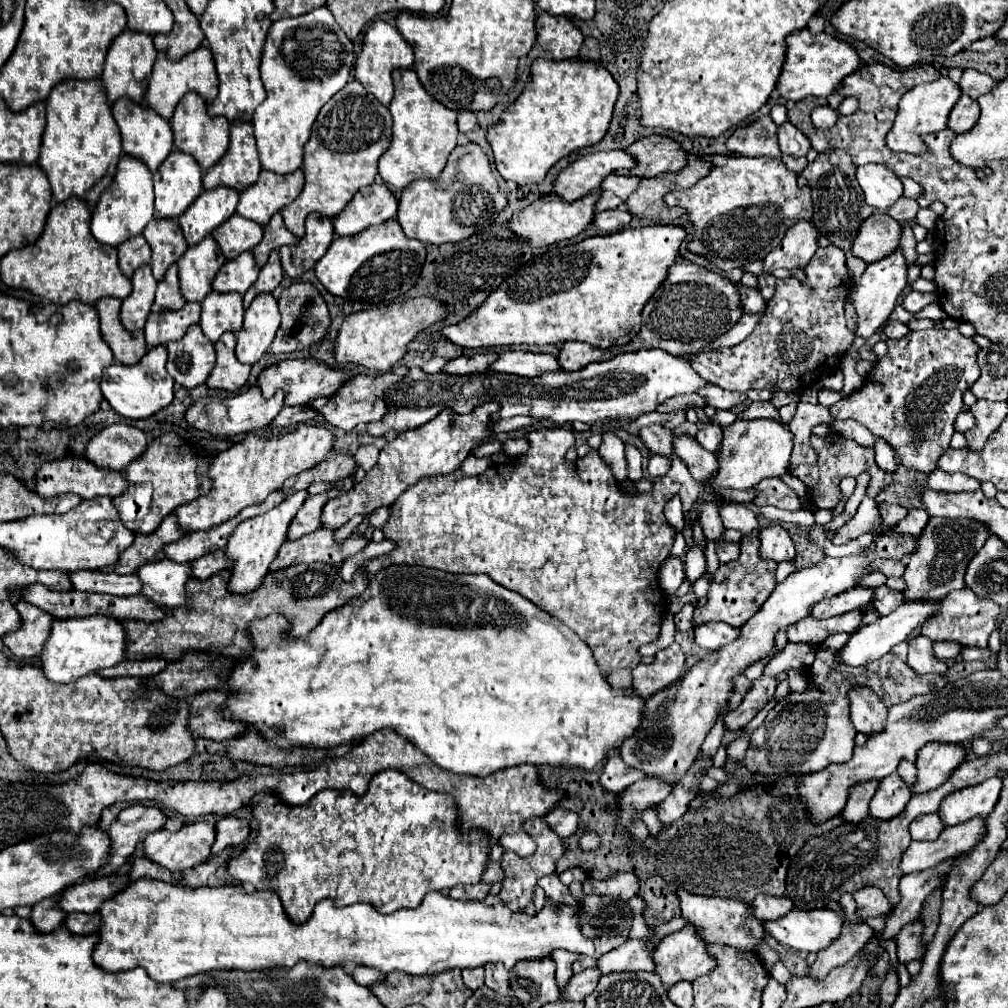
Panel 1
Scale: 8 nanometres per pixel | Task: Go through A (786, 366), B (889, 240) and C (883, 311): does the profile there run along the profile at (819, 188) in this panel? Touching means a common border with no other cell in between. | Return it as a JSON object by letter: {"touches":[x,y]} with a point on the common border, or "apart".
{"A":{"touches":[845,261]},"B":{"touches":[854,239]},"C":{"touches":[861,274]}}

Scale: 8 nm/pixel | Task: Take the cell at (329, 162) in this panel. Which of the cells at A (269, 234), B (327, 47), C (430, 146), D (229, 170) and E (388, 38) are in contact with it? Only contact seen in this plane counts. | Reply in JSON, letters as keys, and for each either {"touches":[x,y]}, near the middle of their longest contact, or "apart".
{"A":{"touches":[287,228]},"B":{"touches":[315,120]},"C":{"touches":[390,139]},"D":"apart","E":{"touches":[370,93]}}

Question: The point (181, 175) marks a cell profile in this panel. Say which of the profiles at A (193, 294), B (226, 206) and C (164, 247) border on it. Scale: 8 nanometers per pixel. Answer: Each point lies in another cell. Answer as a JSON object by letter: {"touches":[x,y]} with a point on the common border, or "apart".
{"A":"apart","B":{"touches":[190,205]},"C":{"touches":[166,219]}}

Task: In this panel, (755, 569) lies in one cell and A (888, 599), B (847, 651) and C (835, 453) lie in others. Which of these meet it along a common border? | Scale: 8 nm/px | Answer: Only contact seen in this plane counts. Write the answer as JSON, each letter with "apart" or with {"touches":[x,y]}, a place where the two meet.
{"A":"apart","B":"apart","C":"apart"}

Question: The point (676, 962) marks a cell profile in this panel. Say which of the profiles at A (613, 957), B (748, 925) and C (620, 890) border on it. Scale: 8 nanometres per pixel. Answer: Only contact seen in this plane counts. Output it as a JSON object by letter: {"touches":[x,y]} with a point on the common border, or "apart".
{"A":{"touches":[651,962]},"B":{"touches":[697,935]},"C":"apart"}

